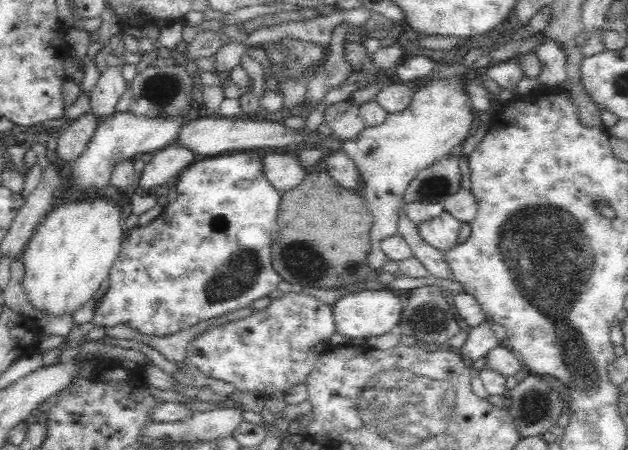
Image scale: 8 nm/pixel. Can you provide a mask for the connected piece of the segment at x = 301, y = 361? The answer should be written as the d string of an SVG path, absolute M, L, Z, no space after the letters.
M290 292L284 298L274 298L269 306L248 317L210 327L188 343L186 357L206 377L264 397L276 391L286 393L294 385L305 384L317 358L311 348L327 342L336 333L331 305L310 294L304 296L304 292Z

